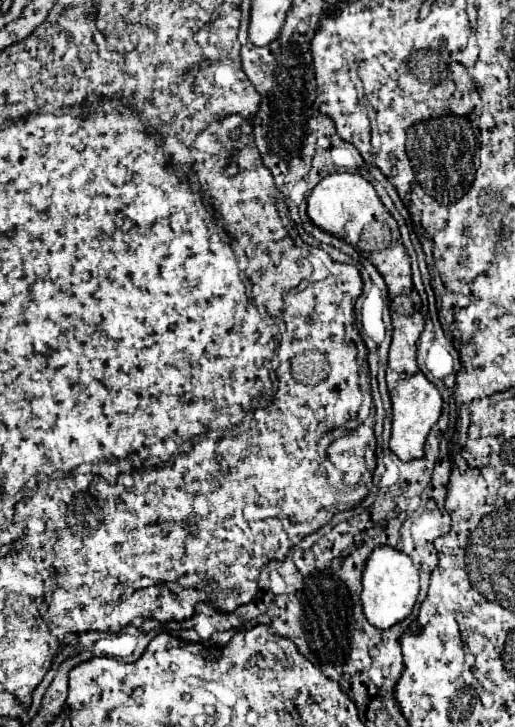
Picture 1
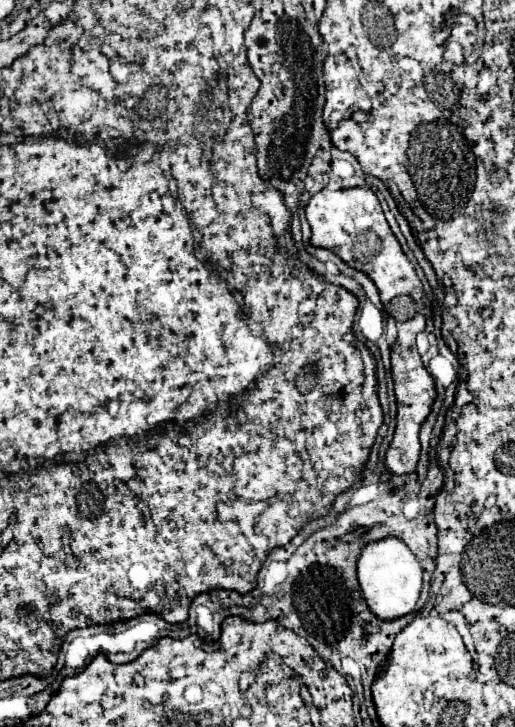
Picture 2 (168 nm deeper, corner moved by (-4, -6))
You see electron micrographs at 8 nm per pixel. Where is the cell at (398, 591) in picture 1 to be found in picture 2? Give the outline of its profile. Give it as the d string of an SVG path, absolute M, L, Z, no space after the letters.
M394 536L368 542L358 558L358 582L368 608L380 620L396 620L414 610L422 588L422 566L412 550Z

